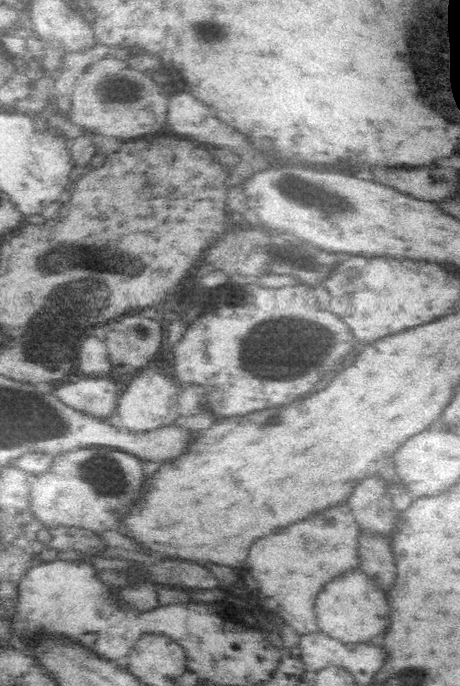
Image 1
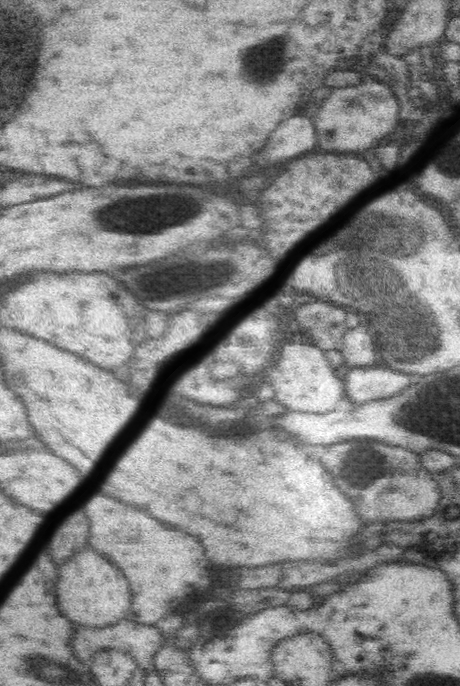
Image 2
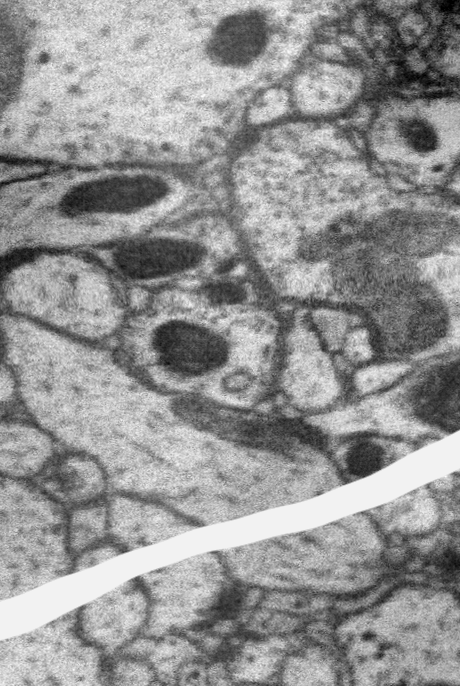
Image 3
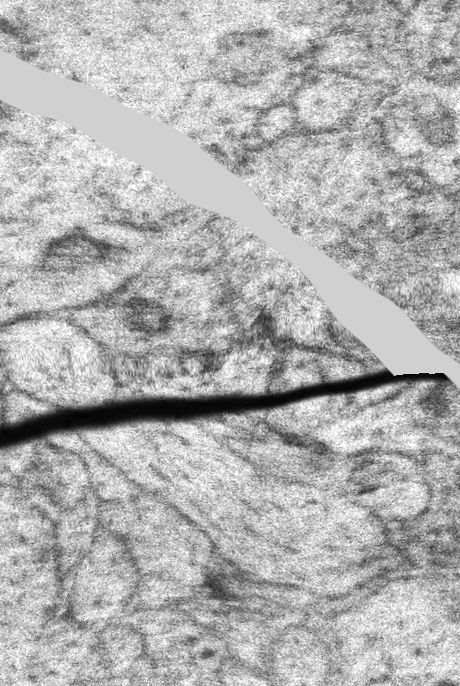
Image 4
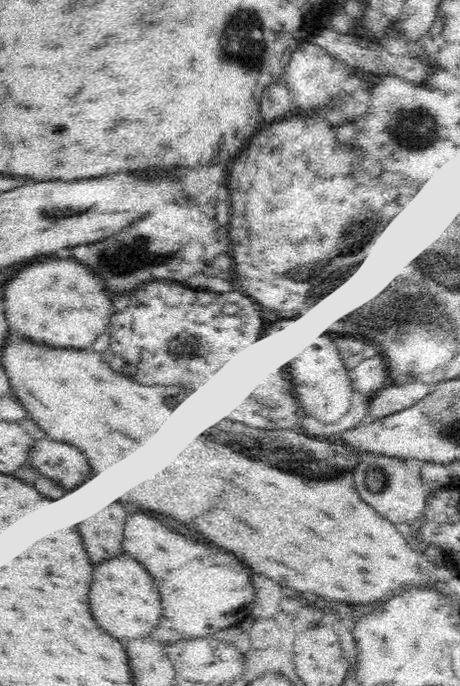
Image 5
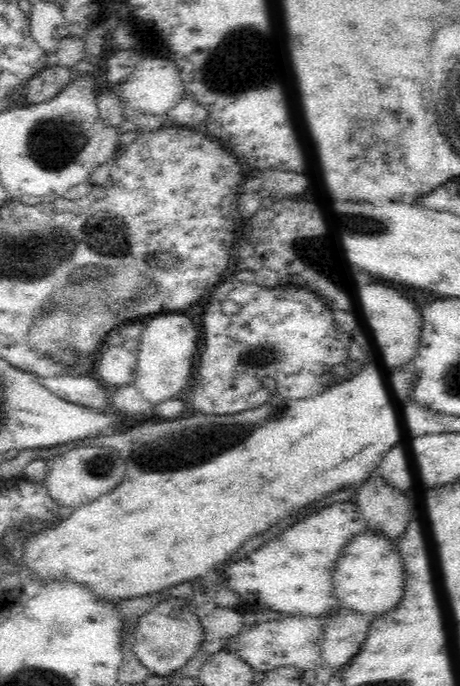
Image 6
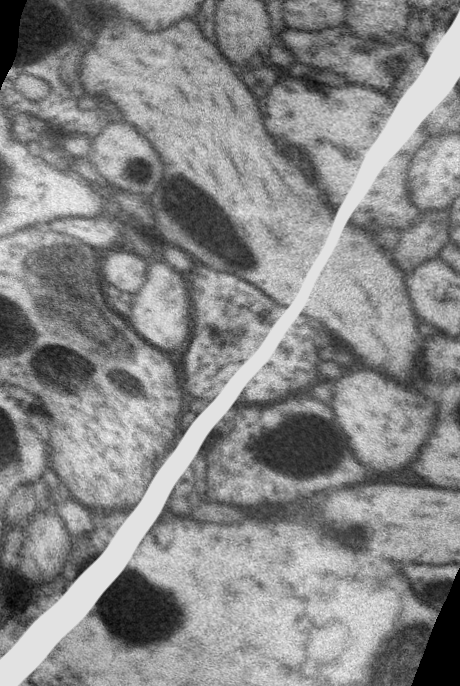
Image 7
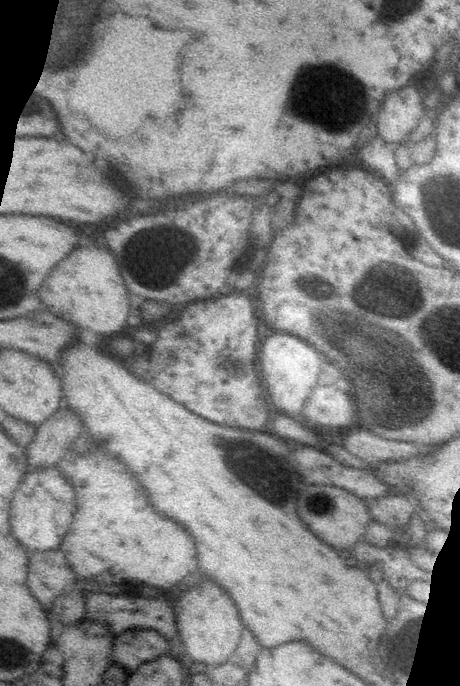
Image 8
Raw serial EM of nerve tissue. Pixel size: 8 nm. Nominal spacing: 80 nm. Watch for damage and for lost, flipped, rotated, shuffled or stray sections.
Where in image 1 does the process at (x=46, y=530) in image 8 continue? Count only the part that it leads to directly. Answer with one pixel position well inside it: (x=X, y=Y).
(x=352, y=609)

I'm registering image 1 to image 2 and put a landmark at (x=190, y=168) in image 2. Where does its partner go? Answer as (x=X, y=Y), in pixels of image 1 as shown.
(x=289, y=151)

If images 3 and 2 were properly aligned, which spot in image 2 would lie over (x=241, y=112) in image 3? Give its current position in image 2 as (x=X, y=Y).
(x=268, y=143)

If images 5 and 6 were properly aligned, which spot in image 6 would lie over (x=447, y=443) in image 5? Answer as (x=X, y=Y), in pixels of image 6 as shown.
(x=22, y=435)

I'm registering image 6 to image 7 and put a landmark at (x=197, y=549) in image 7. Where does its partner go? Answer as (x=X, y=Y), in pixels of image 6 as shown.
(x=283, y=144)

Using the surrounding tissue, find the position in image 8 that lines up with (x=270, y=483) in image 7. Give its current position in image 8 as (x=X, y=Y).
(x=195, y=219)

